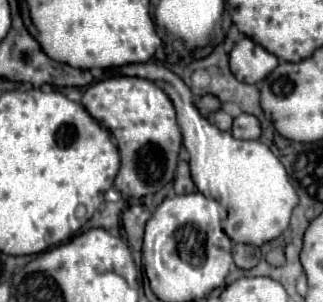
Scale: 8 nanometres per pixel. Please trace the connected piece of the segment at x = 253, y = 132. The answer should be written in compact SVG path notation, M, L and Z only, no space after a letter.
M240 113L234 119L232 135L236 139L258 139L260 137L260 121L250 113Z

